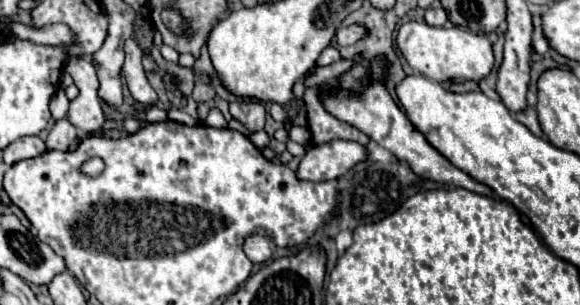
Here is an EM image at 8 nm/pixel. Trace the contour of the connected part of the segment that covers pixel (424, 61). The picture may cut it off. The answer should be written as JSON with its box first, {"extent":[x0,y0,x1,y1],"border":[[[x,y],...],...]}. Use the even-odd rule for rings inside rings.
{"extent":[396,21,494,82],"border":[[[450,21],[442,27],[430,26],[424,22],[402,24],[396,42],[408,64],[418,74],[436,82],[480,82],[494,68],[494,52],[490,40],[484,34],[472,34],[472,31],[452,25]]]}

